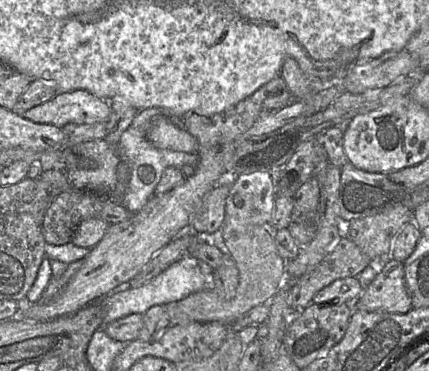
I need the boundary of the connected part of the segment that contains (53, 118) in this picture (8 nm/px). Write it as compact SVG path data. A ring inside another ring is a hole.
M84 89L57 94L51 100L27 110L24 117L41 124L62 128L68 123L105 122L111 114L109 99L100 98Z

